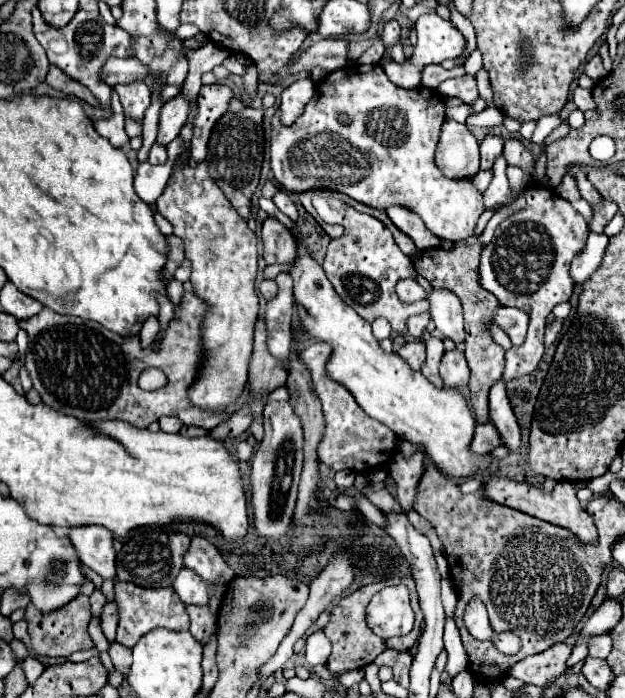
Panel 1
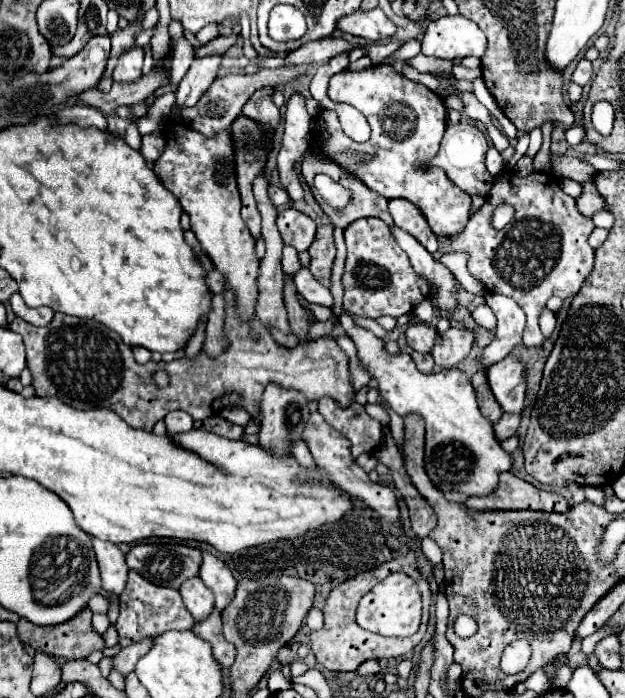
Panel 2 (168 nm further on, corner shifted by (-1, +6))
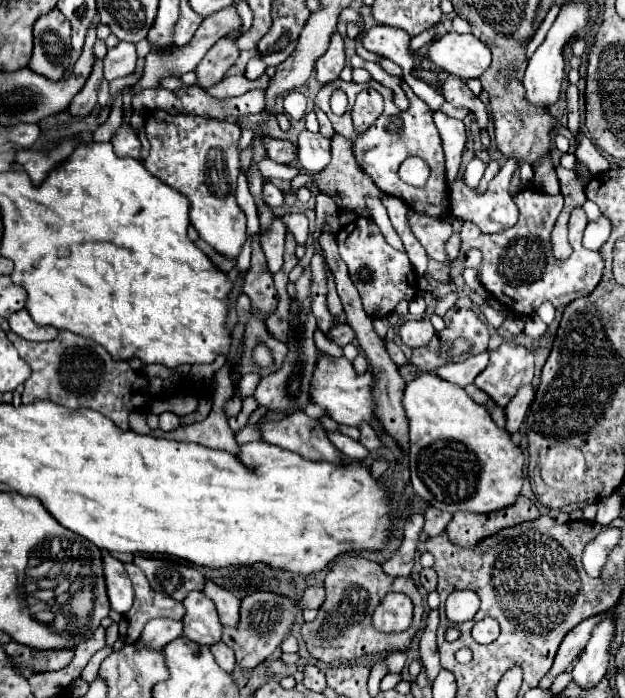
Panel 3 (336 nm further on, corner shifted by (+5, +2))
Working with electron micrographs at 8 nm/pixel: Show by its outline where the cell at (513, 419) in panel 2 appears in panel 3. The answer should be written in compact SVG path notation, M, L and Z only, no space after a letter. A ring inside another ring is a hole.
M524 385L516 397L506 405L506 431L512 435L520 429L522 421L524 421L524 415L526 415L526 409L530 405L530 401L534 399L534 391L532 391L532 385Z

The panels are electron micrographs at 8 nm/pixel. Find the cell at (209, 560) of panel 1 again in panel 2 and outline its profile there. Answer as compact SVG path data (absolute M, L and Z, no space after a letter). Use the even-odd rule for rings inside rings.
M206 551L202 555L200 579L204 581L204 585L208 585L208 589L212 589L212 593L216 597L216 609L222 613L232 603L234 593L236 593L236 585L238 585L236 579L232 577L228 565Z

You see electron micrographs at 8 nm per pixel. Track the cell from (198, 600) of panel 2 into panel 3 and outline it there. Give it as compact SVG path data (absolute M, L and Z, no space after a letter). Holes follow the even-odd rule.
M192 591L182 601L186 607L184 615L184 637L200 645L212 645L220 641L222 625L218 621L216 607L202 591Z

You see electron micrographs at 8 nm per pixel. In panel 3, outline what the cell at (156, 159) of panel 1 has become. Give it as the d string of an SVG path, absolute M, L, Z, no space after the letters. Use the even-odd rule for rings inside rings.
M122 125L120 131L112 137L112 145L114 145L114 151L118 151L118 155L142 159L140 139L138 139L136 133L134 133L130 127L126 127L126 125Z

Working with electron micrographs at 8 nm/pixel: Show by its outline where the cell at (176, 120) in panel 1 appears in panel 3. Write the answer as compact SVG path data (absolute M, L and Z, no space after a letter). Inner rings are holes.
M230 37L220 39L214 47L210 47L210 51L204 55L204 59L198 63L196 67L196 87L200 89L210 89L214 87L224 75L226 71L234 65L234 61L238 59L238 49L234 45L234 41Z

